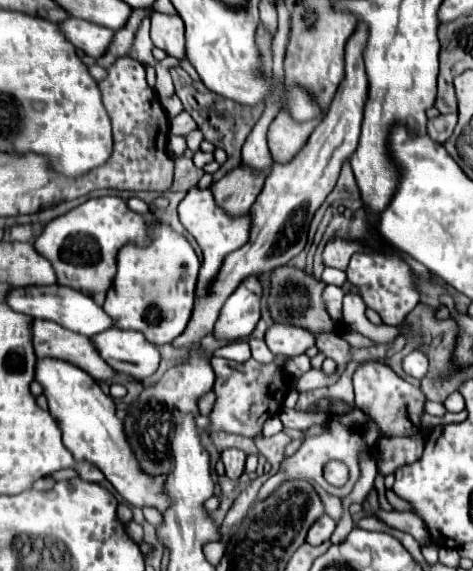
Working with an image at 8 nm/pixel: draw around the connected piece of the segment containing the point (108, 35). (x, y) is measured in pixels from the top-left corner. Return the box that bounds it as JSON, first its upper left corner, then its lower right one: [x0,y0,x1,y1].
[60,17,114,57]

